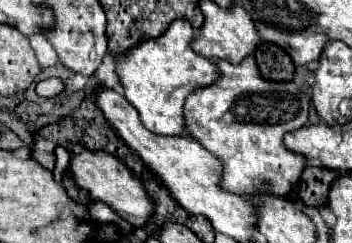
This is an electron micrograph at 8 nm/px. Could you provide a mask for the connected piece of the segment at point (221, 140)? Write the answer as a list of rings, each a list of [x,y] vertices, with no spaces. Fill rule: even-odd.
[[[253,55],[245,57],[237,65],[233,65],[225,59],[213,59],[213,63],[219,69],[217,81],[207,87],[199,87],[197,91],[189,93],[189,97],[185,99],[185,107],[183,107],[185,131],[195,141],[199,141],[209,153],[213,153],[217,159],[221,159],[221,163],[223,163],[221,189],[225,189],[229,193],[237,193],[237,195],[249,195],[249,193],[257,193],[257,189],[263,181],[269,181],[271,191],[275,195],[287,195],[293,189],[293,185],[297,183],[297,179],[305,167],[305,159],[297,153],[291,153],[283,145],[283,137],[285,137],[285,133],[289,133],[297,127],[303,127],[307,123],[307,117],[309,117],[307,93],[303,93],[303,89],[297,89],[291,81],[283,81],[283,83],[265,81],[257,71]]]

